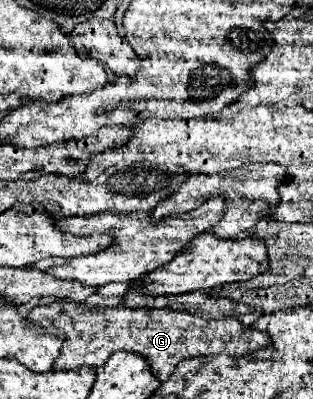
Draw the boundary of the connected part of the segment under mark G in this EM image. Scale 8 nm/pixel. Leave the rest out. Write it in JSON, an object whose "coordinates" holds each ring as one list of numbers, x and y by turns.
{"coordinates":[[55,300,49,306,35,308,29,316,31,322,39,326,55,326,65,330,63,354,59,354,55,362,55,370,75,370,81,366,103,366,109,356,117,350,131,350,143,354,155,376,165,382,177,368,181,360,195,356,213,356,213,354,229,354,229,356,245,356,259,348,271,344,267,332,259,332,251,326,241,324,235,318,219,318,205,320,193,316,183,310,171,308,89,308,85,302,73,300]]}

